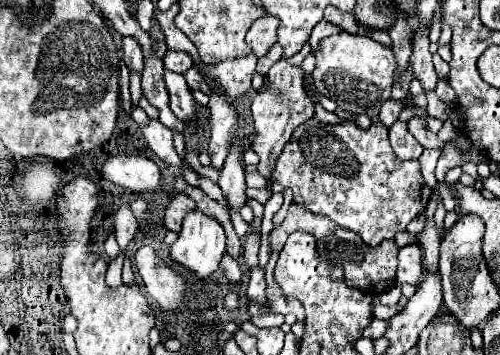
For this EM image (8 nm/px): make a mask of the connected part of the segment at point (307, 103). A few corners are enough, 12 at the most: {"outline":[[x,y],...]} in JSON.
{"outline":[[287,58],[251,106],[259,174],[313,116],[303,68]]}

